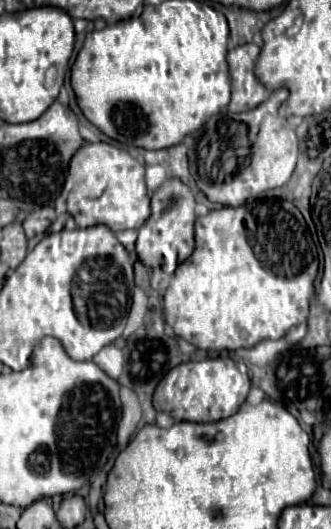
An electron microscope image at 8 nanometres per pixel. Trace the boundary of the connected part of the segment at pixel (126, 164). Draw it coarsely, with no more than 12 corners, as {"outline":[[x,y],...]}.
{"outline":[[84,144],[62,191],[80,228],[120,232],[150,216],[144,166]]}

